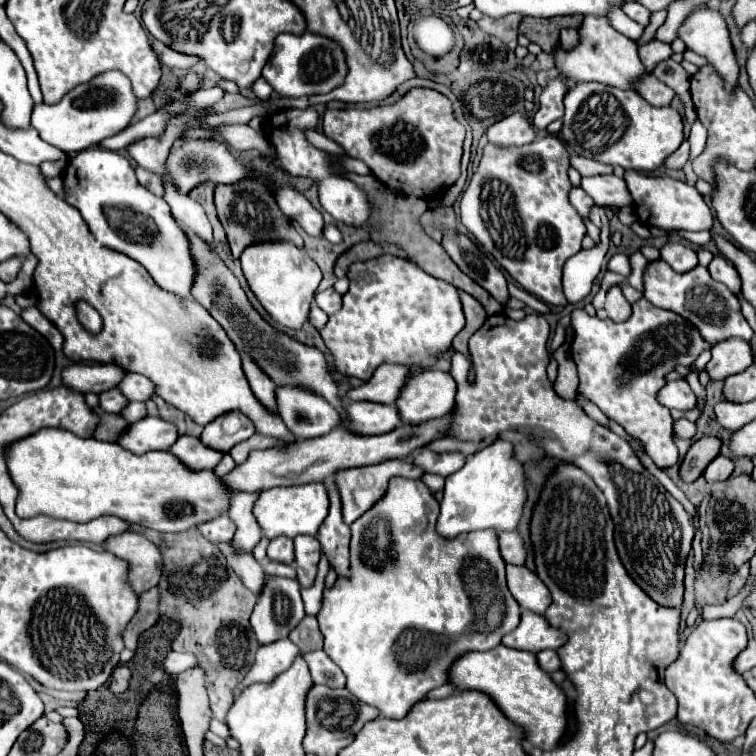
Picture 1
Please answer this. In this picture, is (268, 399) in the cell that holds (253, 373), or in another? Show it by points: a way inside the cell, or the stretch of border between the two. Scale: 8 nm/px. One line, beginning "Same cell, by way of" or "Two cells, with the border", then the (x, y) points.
Same cell, by way of (258, 387)

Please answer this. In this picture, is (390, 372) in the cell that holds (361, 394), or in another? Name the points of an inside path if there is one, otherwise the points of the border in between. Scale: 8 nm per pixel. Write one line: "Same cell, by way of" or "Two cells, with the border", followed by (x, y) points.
Same cell, by way of (380, 388)

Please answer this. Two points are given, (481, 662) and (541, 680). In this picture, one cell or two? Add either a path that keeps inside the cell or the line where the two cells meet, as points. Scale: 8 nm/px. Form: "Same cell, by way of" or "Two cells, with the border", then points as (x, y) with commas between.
Same cell, by way of (500, 685), (528, 671)

